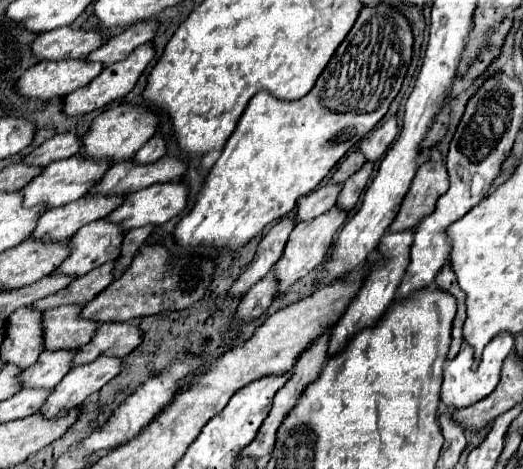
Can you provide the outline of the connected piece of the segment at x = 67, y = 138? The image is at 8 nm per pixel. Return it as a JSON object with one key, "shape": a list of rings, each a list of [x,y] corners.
{"shape":[[[61,133],[57,135],[57,139],[47,139],[43,145],[39,145],[33,153],[23,157],[21,163],[33,165],[33,167],[47,167],[49,163],[77,155],[79,147],[81,147],[81,141],[75,133]]]}

